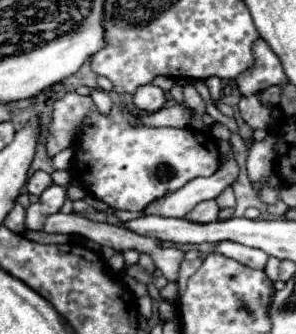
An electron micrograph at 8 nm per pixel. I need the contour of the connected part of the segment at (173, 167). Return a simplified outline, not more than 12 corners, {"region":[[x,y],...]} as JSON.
{"region":[[75,91],[53,103],[45,149],[113,209],[219,169],[211,133],[103,115]]}

